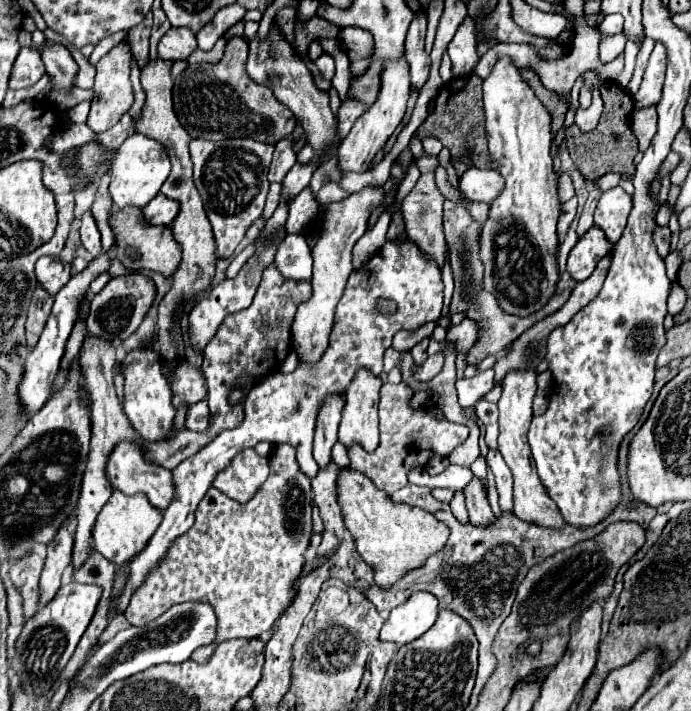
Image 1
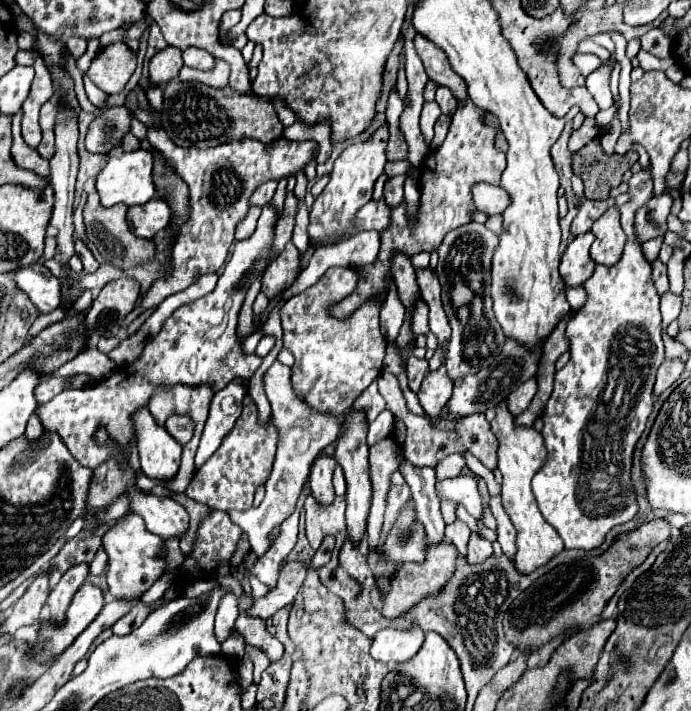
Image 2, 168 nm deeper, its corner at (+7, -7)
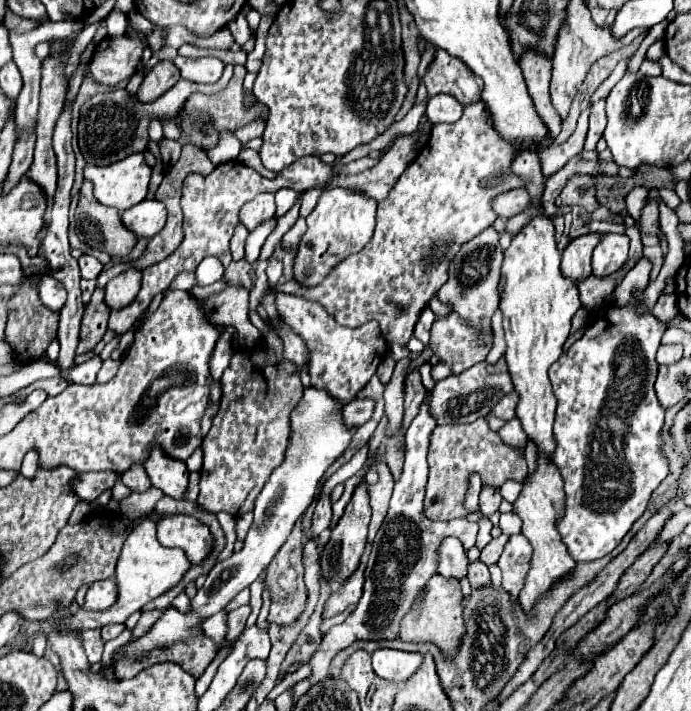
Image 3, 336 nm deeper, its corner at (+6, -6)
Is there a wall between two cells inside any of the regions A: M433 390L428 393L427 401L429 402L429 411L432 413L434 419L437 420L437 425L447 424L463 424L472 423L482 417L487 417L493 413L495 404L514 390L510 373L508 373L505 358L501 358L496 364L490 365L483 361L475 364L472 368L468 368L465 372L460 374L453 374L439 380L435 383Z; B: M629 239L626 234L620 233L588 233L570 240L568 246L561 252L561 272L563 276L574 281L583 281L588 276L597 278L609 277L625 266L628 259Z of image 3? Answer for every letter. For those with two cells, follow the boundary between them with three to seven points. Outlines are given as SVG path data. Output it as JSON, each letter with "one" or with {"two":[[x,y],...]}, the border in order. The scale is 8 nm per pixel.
{"A":"one","B":{"two":[[601,235],[591,254],[590,265],[592,274]]}}

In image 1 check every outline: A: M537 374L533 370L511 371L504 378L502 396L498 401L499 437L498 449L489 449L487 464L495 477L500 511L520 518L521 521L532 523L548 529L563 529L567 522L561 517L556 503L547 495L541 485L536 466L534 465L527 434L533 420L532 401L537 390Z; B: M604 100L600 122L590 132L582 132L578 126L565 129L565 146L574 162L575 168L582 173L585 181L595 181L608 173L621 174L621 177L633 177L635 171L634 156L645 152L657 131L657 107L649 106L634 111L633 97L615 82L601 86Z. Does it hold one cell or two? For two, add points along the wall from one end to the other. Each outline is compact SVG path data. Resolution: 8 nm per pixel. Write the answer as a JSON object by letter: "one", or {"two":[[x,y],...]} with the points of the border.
{"A":{"two":[[499,450],[500,456],[512,474],[513,512]]},"B":{"two":[[634,111],[630,117],[630,128],[637,140],[637,148],[639,150]]}}

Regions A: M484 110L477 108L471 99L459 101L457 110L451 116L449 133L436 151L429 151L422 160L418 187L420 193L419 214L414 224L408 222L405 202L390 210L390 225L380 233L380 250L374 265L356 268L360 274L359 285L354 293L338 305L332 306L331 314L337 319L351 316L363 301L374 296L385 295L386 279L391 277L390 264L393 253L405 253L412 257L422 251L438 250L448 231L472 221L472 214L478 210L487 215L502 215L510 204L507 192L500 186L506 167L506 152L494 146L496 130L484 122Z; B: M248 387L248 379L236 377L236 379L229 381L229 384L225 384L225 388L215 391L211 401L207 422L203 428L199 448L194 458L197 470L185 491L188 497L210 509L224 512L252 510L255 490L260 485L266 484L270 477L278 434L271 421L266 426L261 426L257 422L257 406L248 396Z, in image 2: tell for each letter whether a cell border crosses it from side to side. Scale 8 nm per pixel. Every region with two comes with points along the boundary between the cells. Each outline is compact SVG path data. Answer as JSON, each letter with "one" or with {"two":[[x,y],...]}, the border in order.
{"A":{"two":[[499,186],[489,182],[477,182],[471,188],[472,203],[476,209]]},"B":{"two":[[247,396],[241,401],[241,412],[232,428],[197,469]]}}

